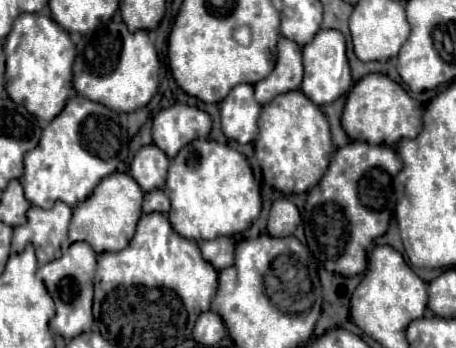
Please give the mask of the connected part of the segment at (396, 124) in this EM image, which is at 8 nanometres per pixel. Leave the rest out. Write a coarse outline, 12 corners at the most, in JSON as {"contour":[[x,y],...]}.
{"contour":[[384,74],[358,80],[342,112],[352,140],[416,138],[424,108]]}

